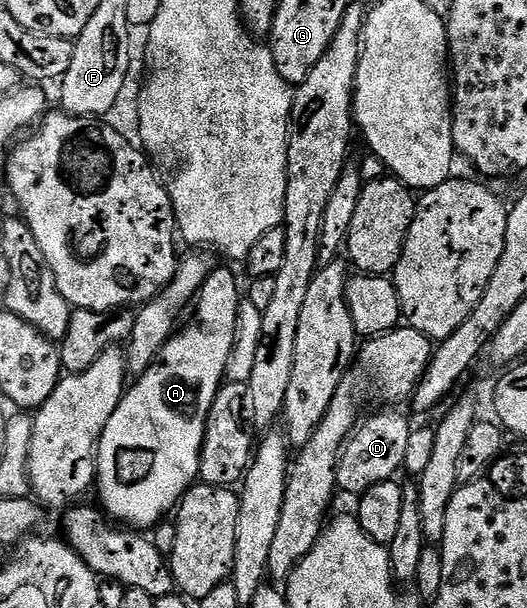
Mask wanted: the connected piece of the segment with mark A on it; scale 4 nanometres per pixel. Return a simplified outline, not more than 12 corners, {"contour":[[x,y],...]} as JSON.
{"contour":[[214,268],[197,318],[126,388],[95,493],[149,531],[199,477],[243,289]]}

